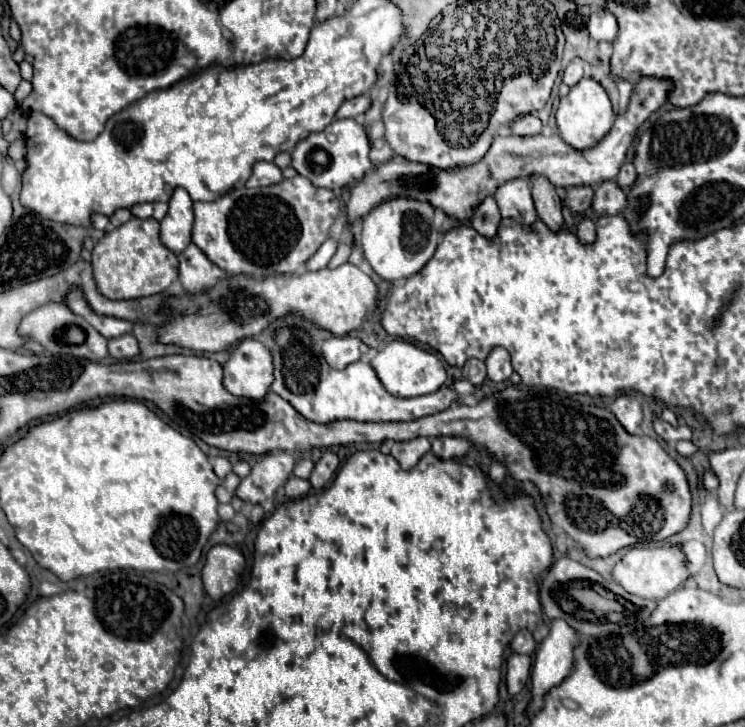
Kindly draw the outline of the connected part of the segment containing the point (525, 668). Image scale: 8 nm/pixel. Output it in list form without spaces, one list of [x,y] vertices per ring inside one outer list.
[[[511,654],[507,660],[507,690],[509,694],[517,694],[525,688],[531,674],[531,658],[521,654]]]

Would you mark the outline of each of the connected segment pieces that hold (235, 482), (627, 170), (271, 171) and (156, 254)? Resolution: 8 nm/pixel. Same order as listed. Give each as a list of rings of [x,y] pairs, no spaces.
[[[227,474],[227,478],[217,486],[217,500],[219,502],[231,502],[231,498],[235,496],[235,490],[237,490],[237,486],[239,486],[239,482],[241,482],[241,478],[237,476],[237,474]]]
[[[625,162],[623,166],[621,166],[621,170],[619,170],[619,174],[617,174],[617,182],[619,182],[619,186],[623,188],[623,190],[627,190],[633,182],[635,182],[635,178],[637,178],[637,172],[635,172],[635,166],[633,166],[633,162]]]
[[[257,162],[253,166],[251,178],[247,180],[247,188],[259,188],[259,186],[271,186],[275,182],[281,182],[283,174],[273,162]]]
[[[131,218],[119,228],[107,230],[93,248],[93,274],[99,292],[111,300],[131,300],[153,296],[167,290],[179,278],[177,254],[159,240],[159,222],[155,218]]]

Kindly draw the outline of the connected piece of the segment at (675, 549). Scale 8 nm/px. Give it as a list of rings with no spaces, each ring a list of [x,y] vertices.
[[[635,546],[631,548],[623,560],[615,566],[613,578],[631,594],[641,596],[641,598],[665,598],[673,590],[677,590],[685,580],[689,580],[689,570],[687,570],[687,558],[681,550],[681,546],[659,546],[659,548],[645,548],[645,546]]]

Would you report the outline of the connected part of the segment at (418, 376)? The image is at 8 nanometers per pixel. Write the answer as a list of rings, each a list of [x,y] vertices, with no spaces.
[[[393,340],[393,342],[385,344],[385,348],[381,348],[377,352],[377,356],[373,358],[371,366],[375,368],[375,372],[381,380],[381,384],[385,386],[385,390],[391,392],[393,396],[401,396],[401,398],[431,394],[431,392],[439,390],[447,380],[445,366],[433,352],[421,350],[419,346],[415,346],[411,342],[405,342],[405,340]]]

